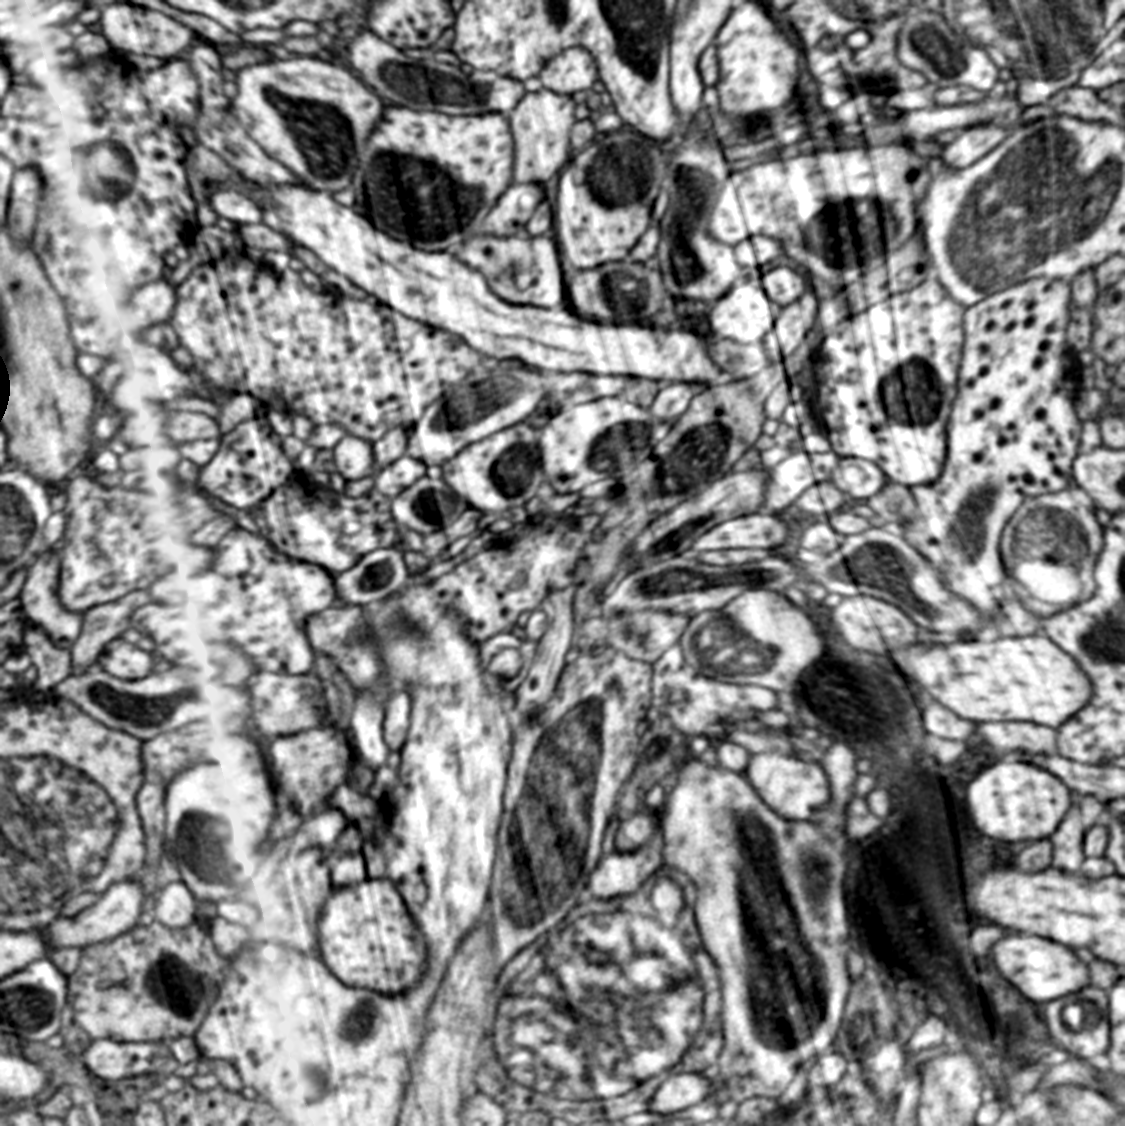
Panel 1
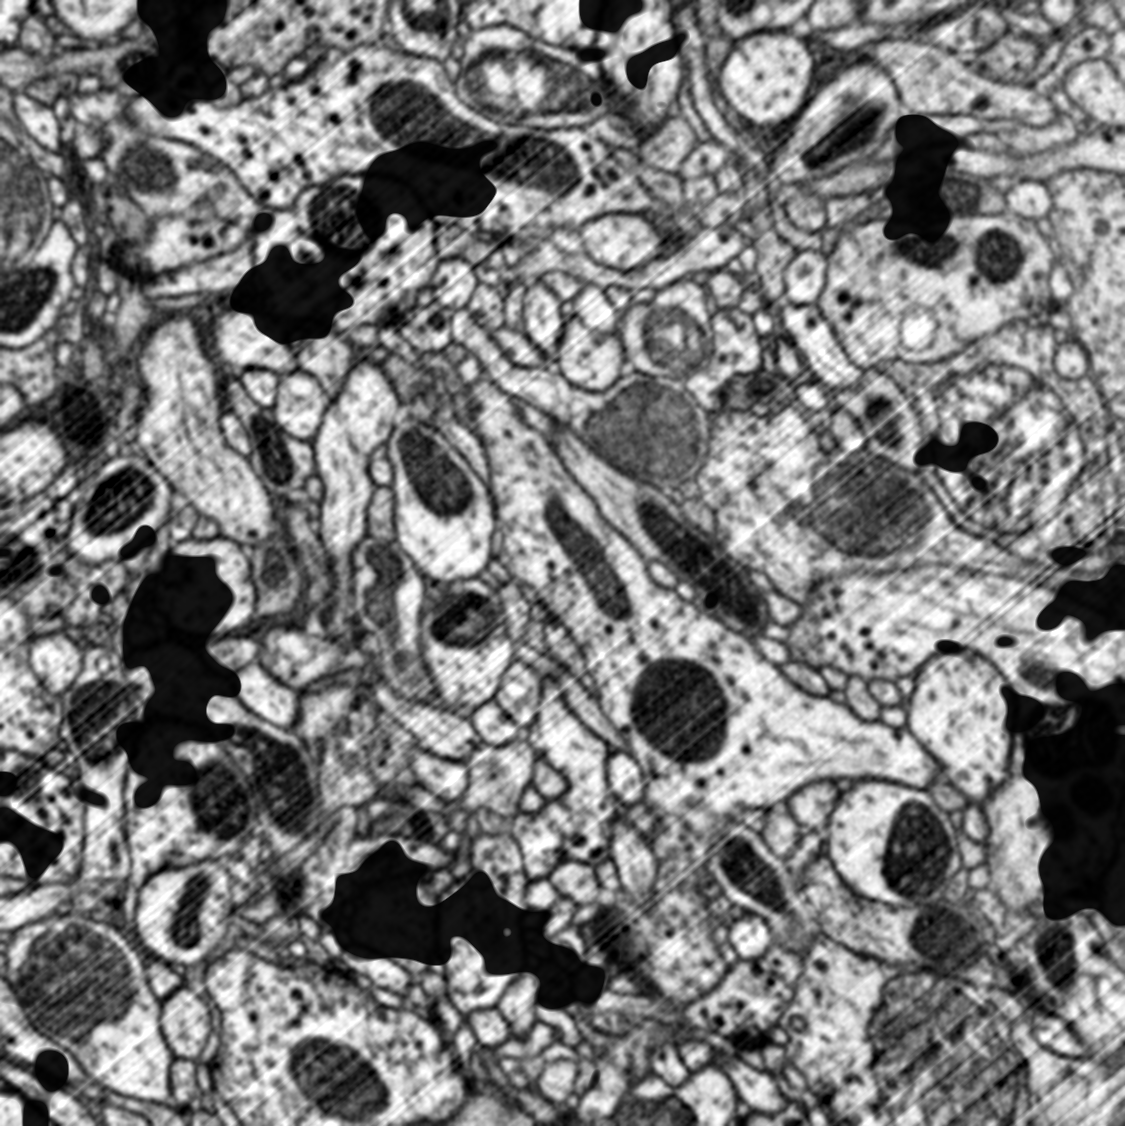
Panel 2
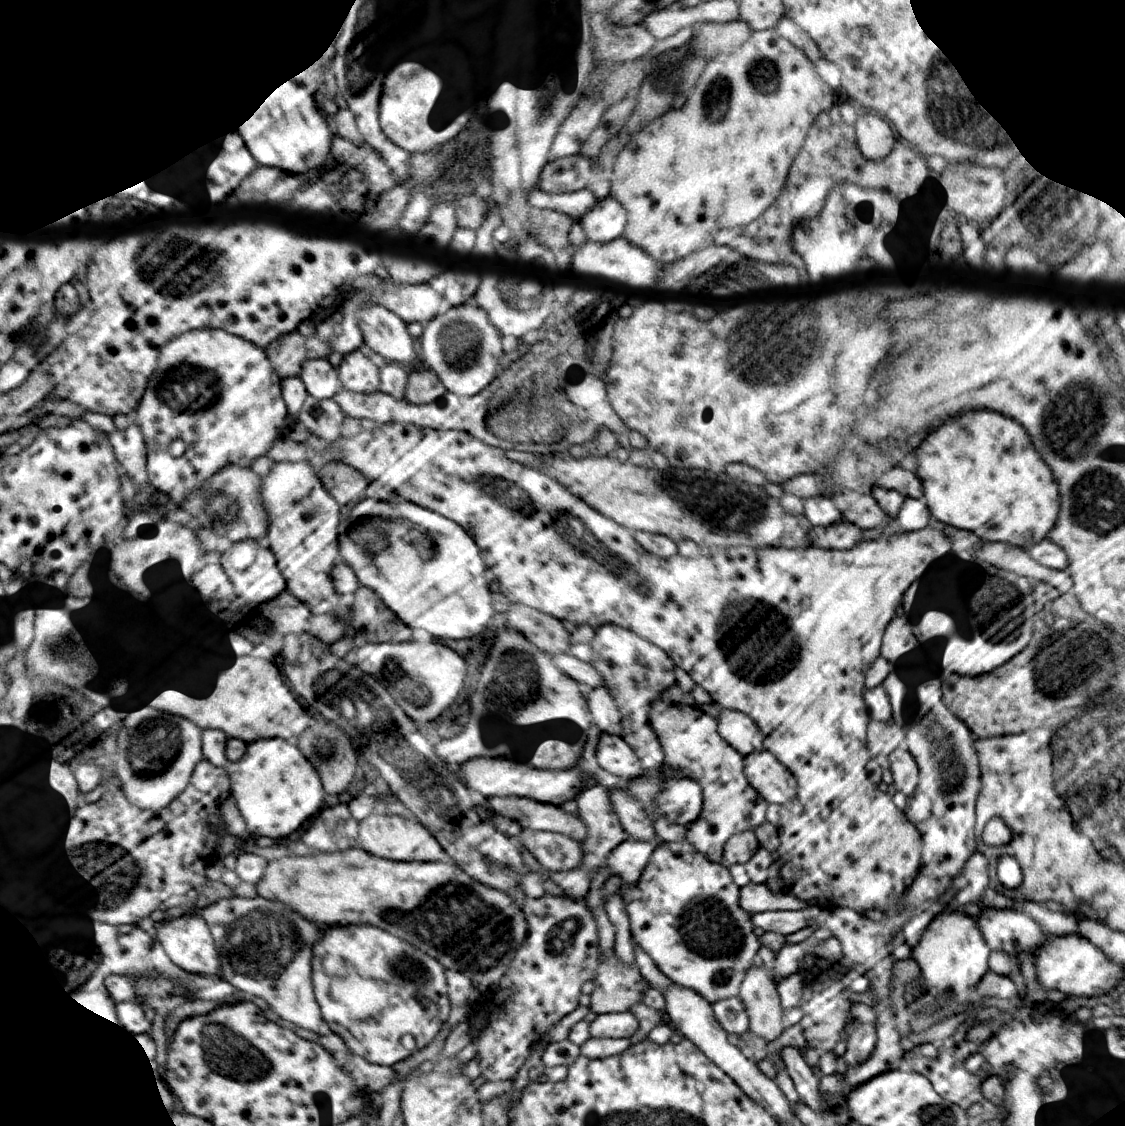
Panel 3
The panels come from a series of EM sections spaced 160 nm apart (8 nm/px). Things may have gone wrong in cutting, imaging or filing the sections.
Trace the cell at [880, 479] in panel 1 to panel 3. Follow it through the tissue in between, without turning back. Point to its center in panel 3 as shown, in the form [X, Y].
[321, 379]

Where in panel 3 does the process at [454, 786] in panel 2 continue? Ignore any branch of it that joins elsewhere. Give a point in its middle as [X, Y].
[529, 814]

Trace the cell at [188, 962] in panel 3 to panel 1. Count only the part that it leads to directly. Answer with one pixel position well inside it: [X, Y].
[573, 69]

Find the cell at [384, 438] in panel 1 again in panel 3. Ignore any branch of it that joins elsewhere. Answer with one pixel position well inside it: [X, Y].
[492, 776]

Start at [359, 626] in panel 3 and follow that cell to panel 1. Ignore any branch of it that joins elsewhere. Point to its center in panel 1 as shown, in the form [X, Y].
[641, 391]

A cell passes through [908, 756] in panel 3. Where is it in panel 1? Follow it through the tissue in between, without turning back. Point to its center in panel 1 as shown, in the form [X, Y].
[123, 661]

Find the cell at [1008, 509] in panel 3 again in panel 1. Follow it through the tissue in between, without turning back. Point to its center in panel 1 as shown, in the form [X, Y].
[370, 937]

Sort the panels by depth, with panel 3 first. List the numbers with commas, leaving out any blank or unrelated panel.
3, 2, 1

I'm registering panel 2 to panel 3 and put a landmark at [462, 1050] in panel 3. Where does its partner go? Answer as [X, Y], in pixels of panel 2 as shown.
[223, 893]

